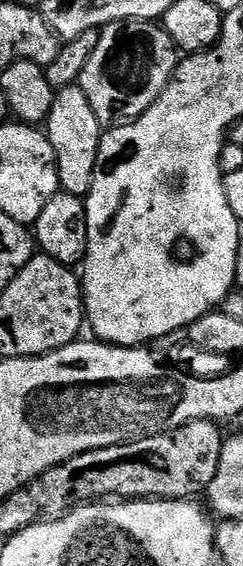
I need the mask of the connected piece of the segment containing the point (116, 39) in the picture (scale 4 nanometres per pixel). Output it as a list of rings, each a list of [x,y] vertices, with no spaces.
[[[131,19],[125,23],[109,23],[101,28],[96,49],[88,57],[88,65],[84,65],[80,89],[103,128],[125,125],[139,119],[158,100],[179,62],[178,48],[157,22]]]

